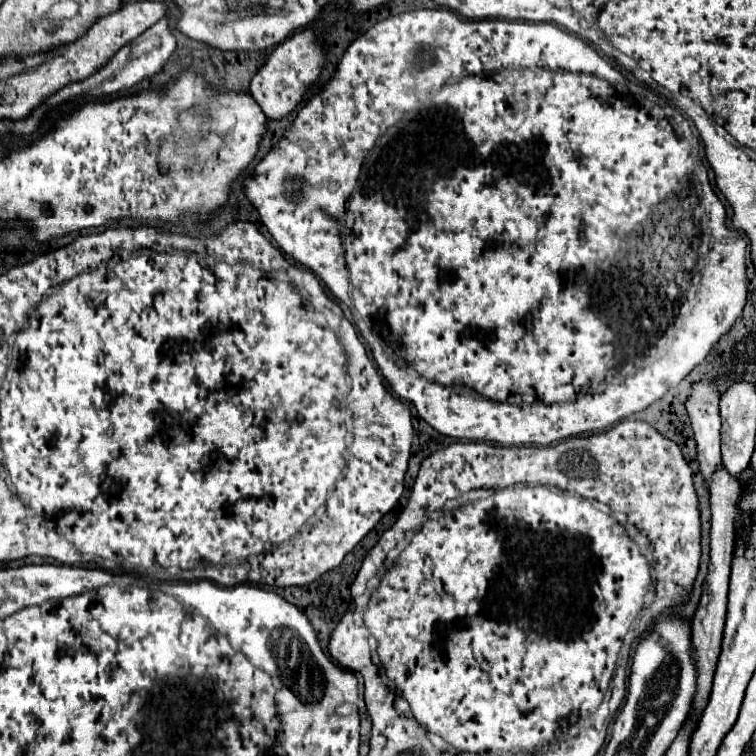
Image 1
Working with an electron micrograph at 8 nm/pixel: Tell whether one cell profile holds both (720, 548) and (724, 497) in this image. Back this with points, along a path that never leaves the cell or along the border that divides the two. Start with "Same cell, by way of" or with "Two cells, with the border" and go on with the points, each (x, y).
Same cell, by way of (721, 523)

